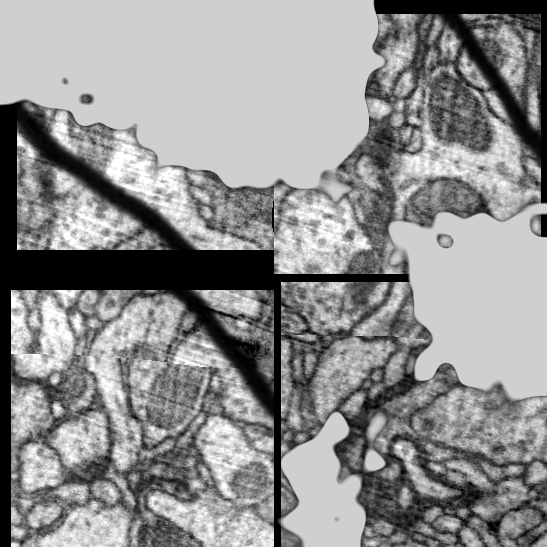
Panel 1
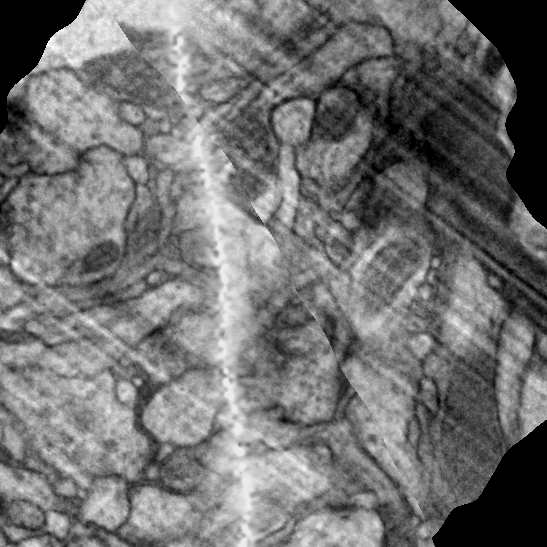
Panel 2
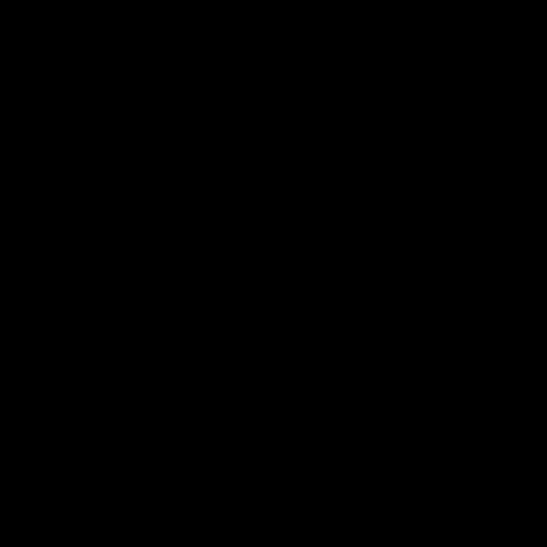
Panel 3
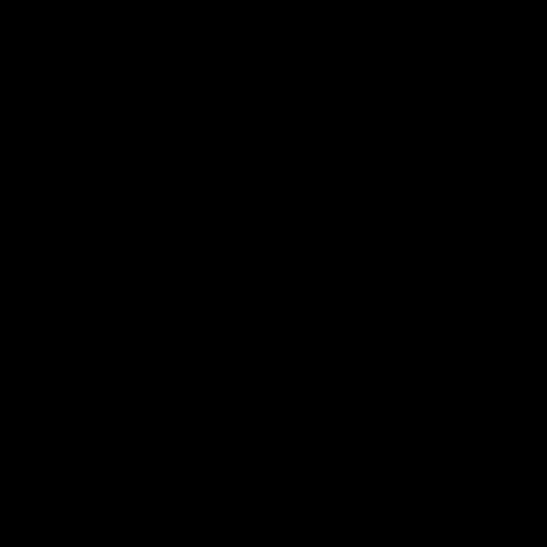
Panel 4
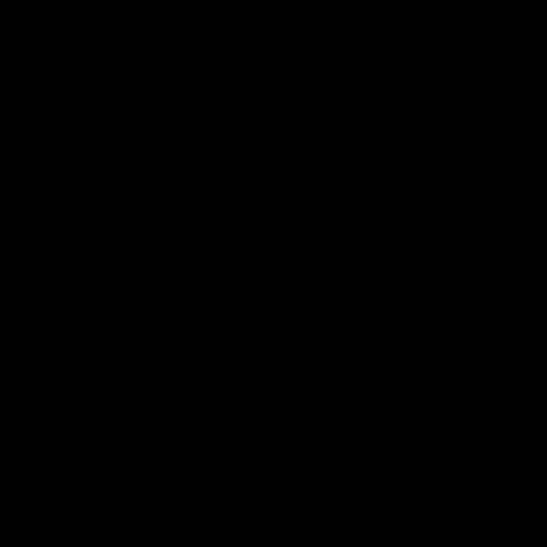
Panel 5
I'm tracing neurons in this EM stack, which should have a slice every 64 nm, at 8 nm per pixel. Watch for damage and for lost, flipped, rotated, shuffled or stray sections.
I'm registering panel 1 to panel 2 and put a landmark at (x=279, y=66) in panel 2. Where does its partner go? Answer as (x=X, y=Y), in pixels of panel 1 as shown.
(x=436, y=25)

